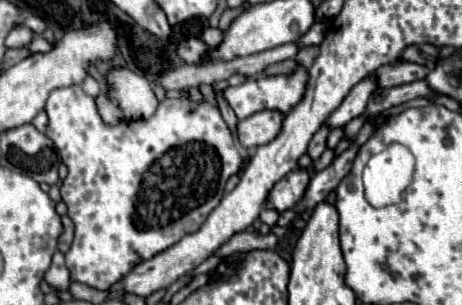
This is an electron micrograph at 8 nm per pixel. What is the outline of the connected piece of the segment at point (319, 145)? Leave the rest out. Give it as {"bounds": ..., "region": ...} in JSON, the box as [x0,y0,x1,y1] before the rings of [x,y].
{"bounds":[308,124,330,160],"region":[[[322,124],[322,128],[312,136],[310,146],[308,146],[308,154],[310,154],[312,160],[318,160],[320,154],[326,150],[326,138],[328,138],[328,134],[330,134],[330,126]]]}

